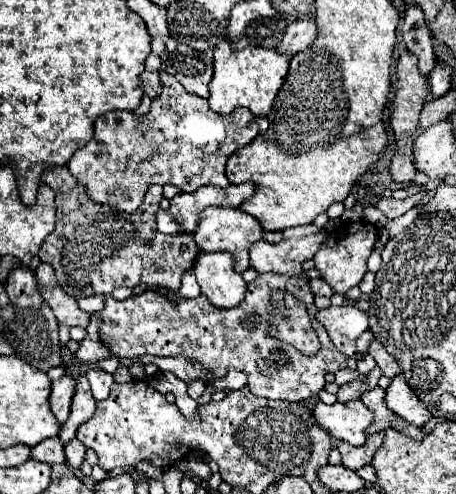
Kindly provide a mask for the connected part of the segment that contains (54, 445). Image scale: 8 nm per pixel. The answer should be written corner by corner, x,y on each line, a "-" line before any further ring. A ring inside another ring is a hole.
57,436
47,438
43,442
39,442
35,448
31,448
31,460
37,462
45,462
45,464
63,464
65,462
65,452
63,452
63,444
59,442

